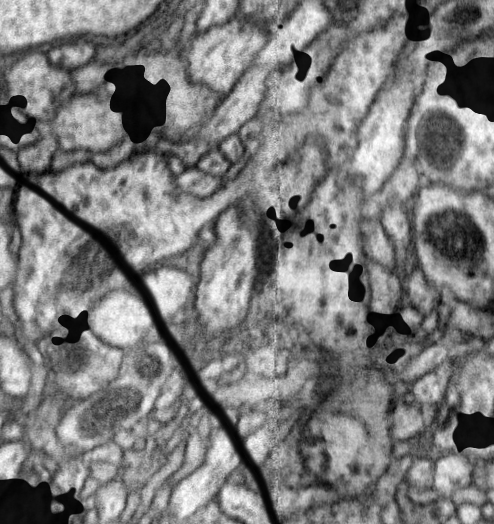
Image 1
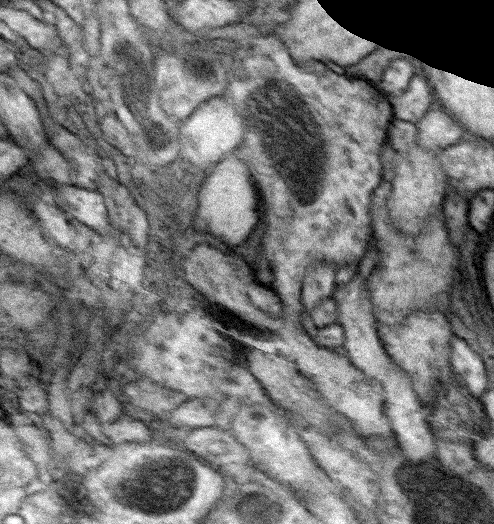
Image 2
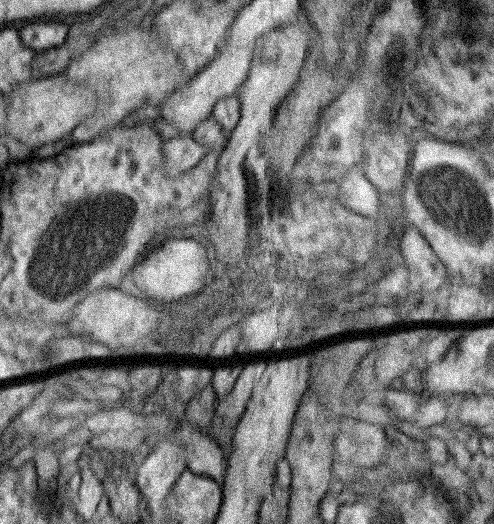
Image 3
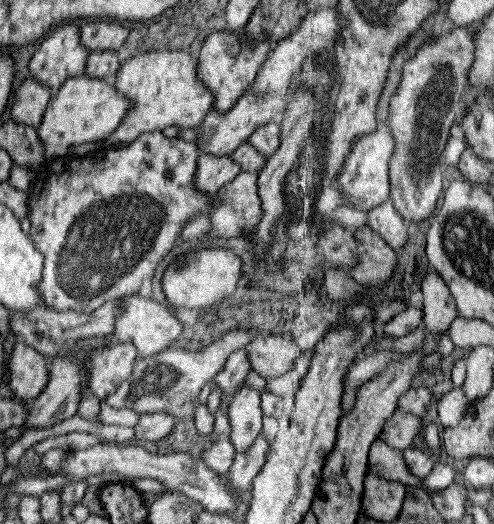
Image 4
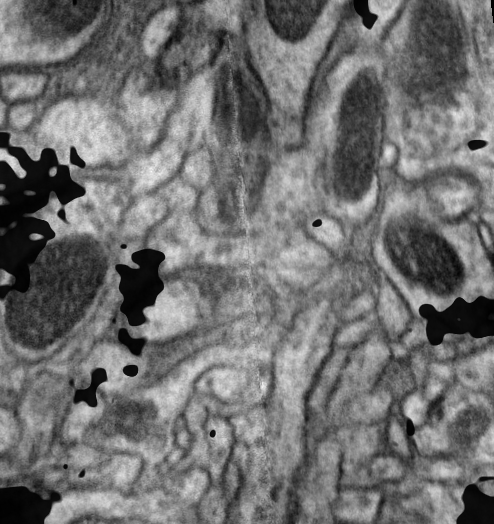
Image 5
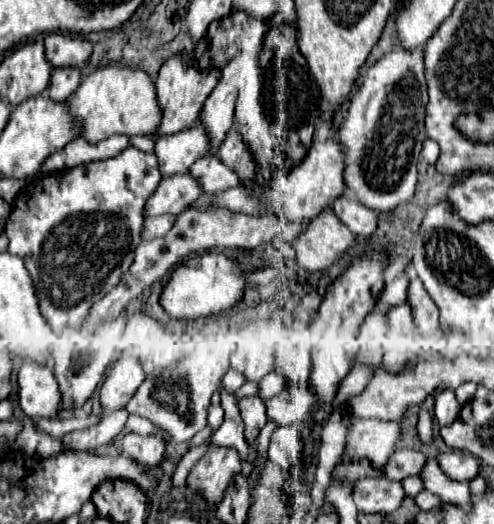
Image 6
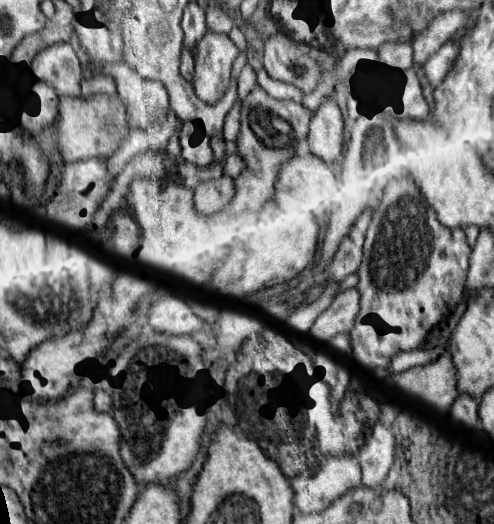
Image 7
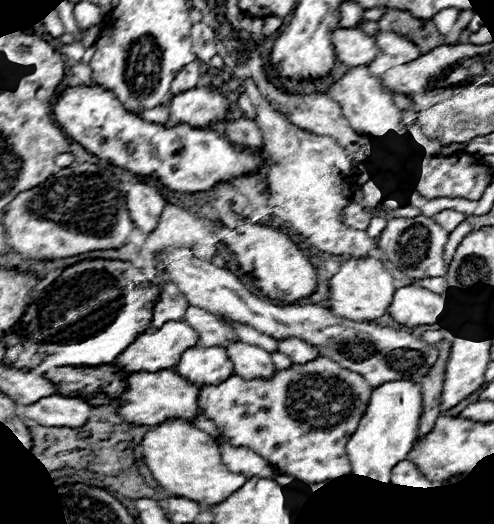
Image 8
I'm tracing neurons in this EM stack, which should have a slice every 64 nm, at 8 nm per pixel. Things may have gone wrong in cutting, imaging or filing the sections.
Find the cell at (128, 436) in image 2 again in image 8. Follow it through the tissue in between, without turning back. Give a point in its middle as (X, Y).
(189, 76)

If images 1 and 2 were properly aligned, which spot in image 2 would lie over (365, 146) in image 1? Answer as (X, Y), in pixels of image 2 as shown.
(281, 441)

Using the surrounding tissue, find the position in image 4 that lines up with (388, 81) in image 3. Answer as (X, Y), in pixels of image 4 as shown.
(429, 113)

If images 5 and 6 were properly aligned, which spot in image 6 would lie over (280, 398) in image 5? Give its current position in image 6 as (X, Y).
(315, 382)

